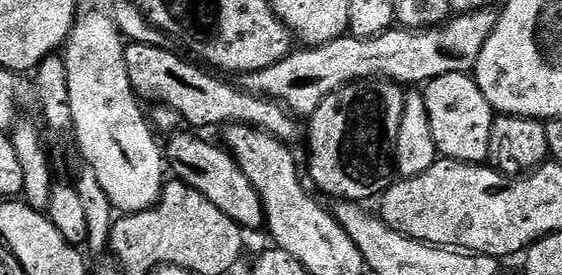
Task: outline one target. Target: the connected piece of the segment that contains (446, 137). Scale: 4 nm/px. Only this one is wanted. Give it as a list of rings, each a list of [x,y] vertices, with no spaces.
[[[465,72],[441,74],[441,78],[427,81],[422,94],[440,157],[462,164],[486,165],[491,160],[491,139],[497,113],[489,98],[481,94],[481,86],[477,86],[474,75]]]

